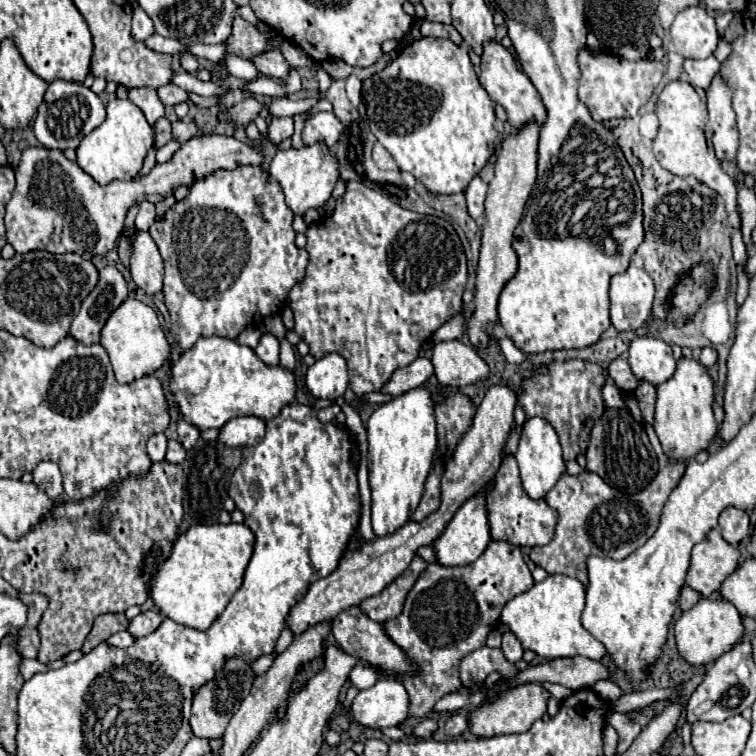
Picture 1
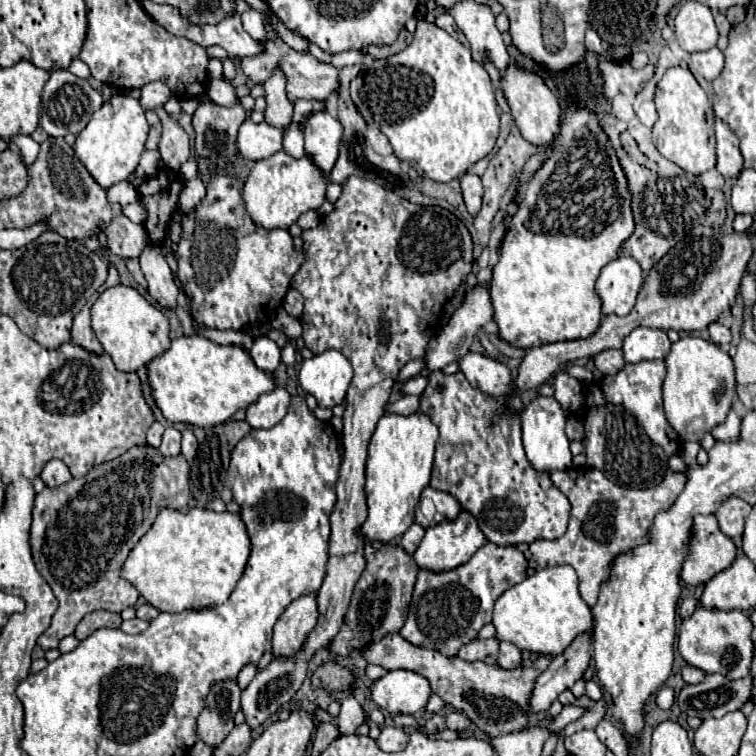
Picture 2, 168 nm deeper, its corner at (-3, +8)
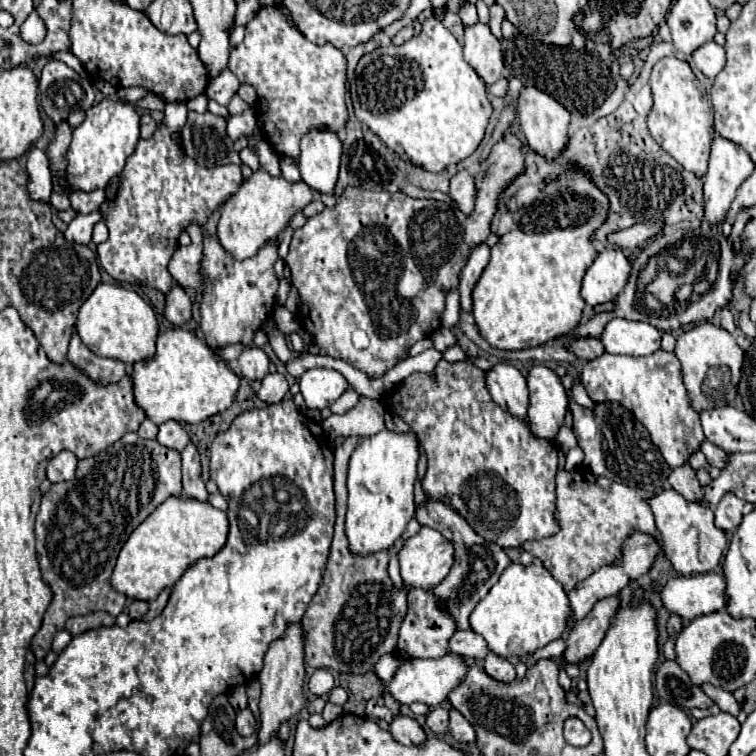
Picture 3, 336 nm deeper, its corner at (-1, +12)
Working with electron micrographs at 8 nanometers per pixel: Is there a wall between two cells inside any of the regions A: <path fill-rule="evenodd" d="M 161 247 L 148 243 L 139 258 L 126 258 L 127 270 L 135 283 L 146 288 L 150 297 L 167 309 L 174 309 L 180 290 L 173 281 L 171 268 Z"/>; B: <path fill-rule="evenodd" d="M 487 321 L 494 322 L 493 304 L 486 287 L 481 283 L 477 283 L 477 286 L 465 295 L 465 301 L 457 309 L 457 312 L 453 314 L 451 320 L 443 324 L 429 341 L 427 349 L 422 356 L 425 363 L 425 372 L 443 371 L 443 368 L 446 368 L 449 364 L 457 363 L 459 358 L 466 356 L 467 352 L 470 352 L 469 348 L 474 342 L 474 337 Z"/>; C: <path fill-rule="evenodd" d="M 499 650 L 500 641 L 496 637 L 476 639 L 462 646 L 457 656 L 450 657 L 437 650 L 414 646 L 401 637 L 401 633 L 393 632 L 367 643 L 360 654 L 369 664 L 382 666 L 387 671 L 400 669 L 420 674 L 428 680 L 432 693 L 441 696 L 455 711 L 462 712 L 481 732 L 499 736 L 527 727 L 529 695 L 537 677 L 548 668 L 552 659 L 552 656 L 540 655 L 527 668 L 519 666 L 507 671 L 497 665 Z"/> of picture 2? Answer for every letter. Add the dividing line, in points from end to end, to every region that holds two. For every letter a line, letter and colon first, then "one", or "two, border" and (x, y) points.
A: two, border (138, 258), (142, 273), (146, 287)
B: one
C: two, border (456, 656), (467, 661), (479, 659), (485, 663), (496, 665)

